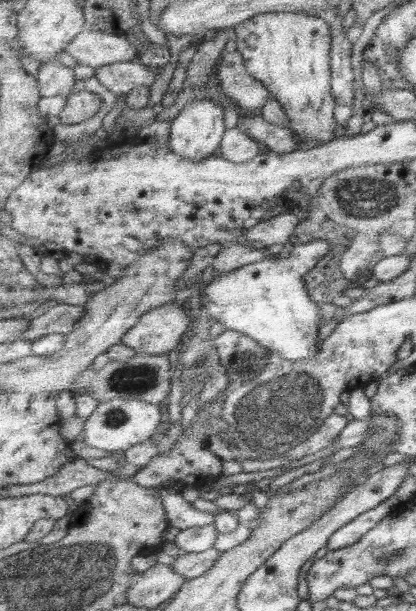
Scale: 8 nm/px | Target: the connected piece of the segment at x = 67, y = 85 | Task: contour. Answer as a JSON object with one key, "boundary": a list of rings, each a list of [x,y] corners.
{"boundary":[[[57,60],[39,66],[38,85],[42,97],[65,96],[68,98],[75,86],[75,72],[72,67],[63,66]]]}

